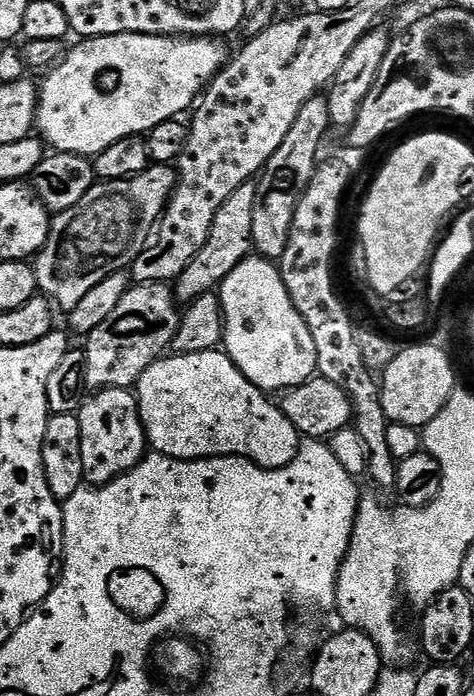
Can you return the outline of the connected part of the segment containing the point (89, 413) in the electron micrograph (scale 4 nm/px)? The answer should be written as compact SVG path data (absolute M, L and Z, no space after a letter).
M99 389L85 399L78 415L82 426L82 466L89 485L109 484L114 478L126 475L144 459L148 435L140 417L140 402L129 389Z

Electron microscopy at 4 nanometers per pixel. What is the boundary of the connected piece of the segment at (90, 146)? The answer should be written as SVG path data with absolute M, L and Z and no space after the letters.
M127 32L84 38L79 43L43 81L44 88L42 84L38 96L36 122L39 135L49 149L89 158L102 154L102 150L114 146L114 142L122 138L147 134L162 122L183 117L183 112L187 113L197 103L198 97L219 74L230 56L230 52L216 38L173 38Z

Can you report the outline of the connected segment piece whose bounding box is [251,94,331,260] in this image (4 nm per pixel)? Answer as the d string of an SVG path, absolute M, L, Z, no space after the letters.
M317 94L302 106L282 146L274 152L258 180L254 208L252 243L255 251L265 259L279 260L289 242L294 210L302 194L309 188L318 167L318 152L327 132L330 132L327 95Z

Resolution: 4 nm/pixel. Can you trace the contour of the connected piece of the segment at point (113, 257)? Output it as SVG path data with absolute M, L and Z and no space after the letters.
M152 164L146 171L139 172L133 176L127 176L121 180L102 180L97 182L96 185L88 191L86 198L82 198L82 202L78 202L78 206L70 206L70 210L55 213L55 215L51 217L52 228L48 231L48 241L40 248L34 257L37 289L39 289L43 295L47 296L49 301L51 301L57 309L64 308L63 310L70 310L74 306L78 306L78 302L82 302L82 298L86 298L86 294L90 294L90 290L94 286L98 286L98 282L102 282L102 278L110 278L110 274L125 271L125 269L136 261L138 254L148 247L150 237L153 235L154 229L159 225L164 210L168 207L168 200L172 197L172 192L176 188L177 175L178 172L175 167L167 164Z

